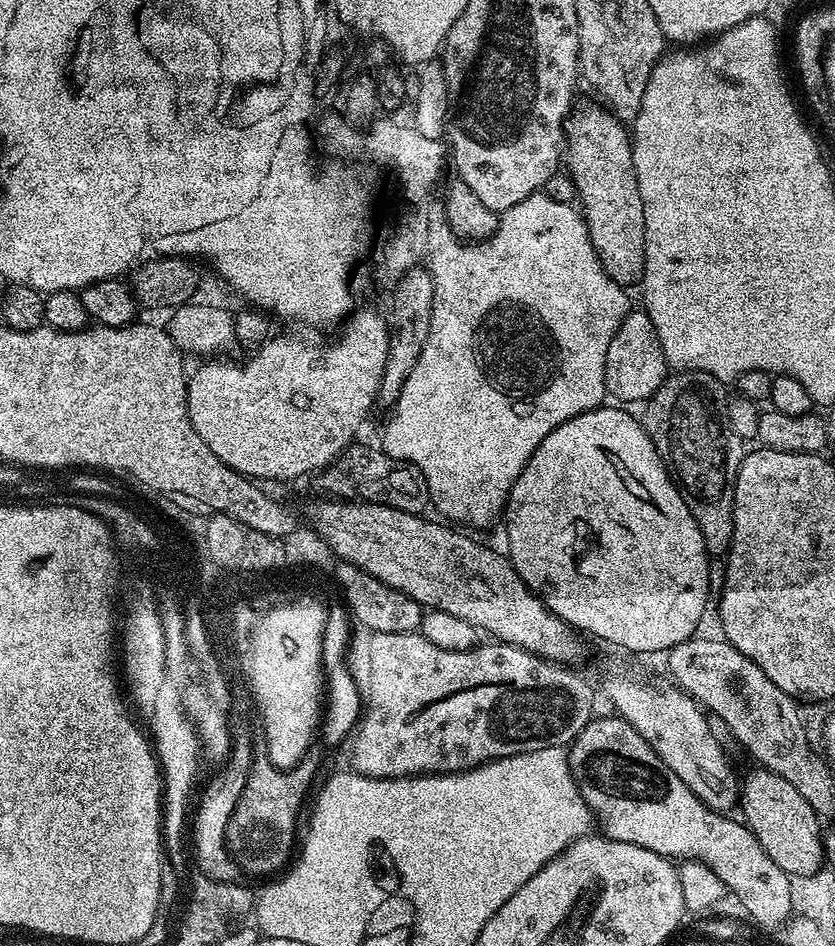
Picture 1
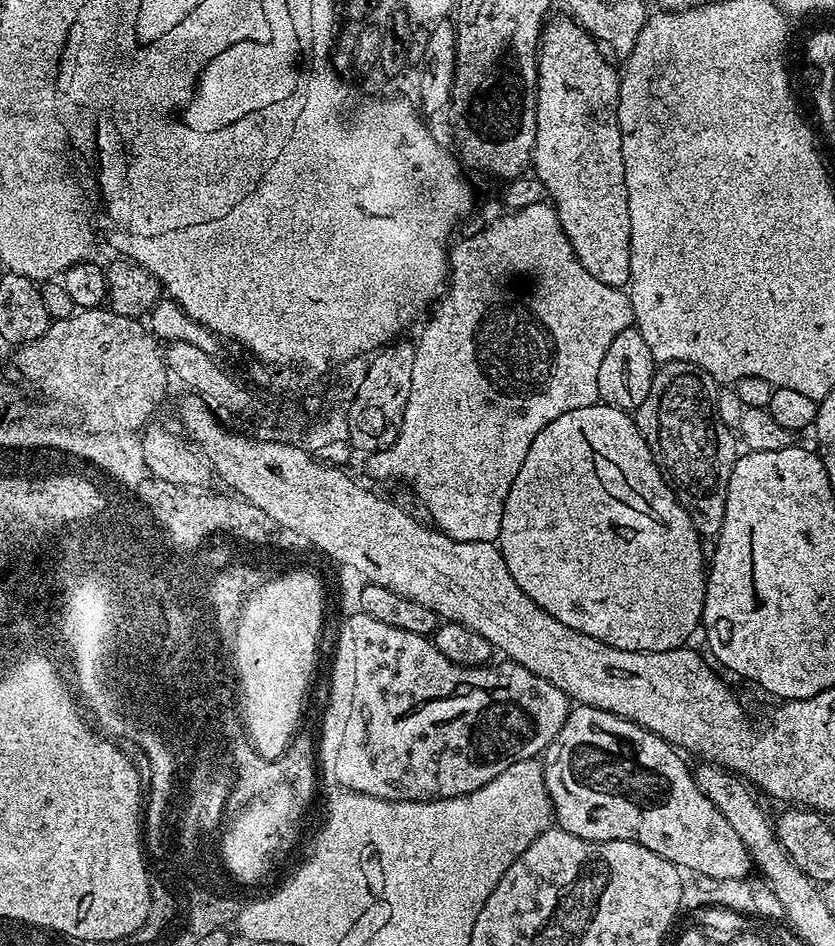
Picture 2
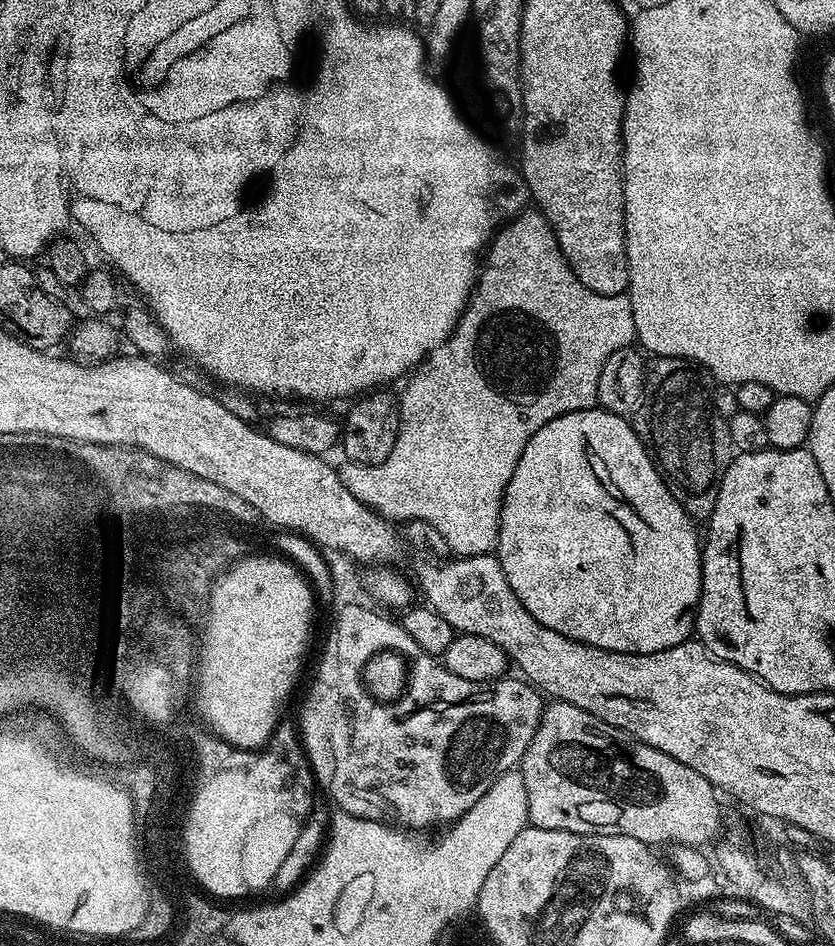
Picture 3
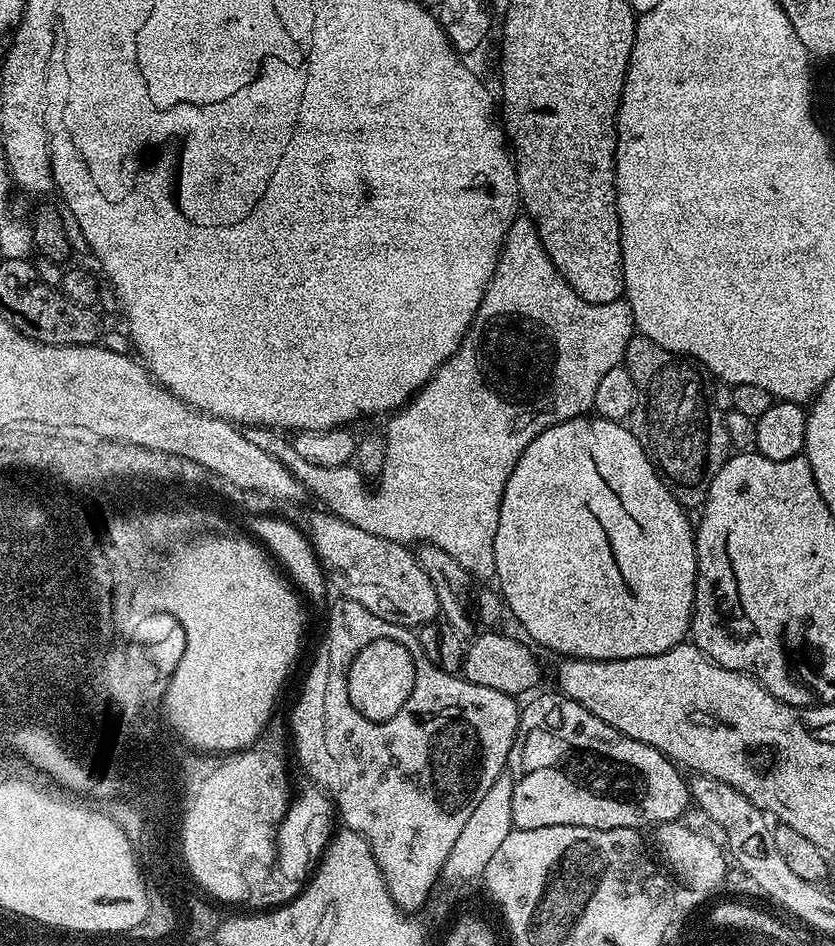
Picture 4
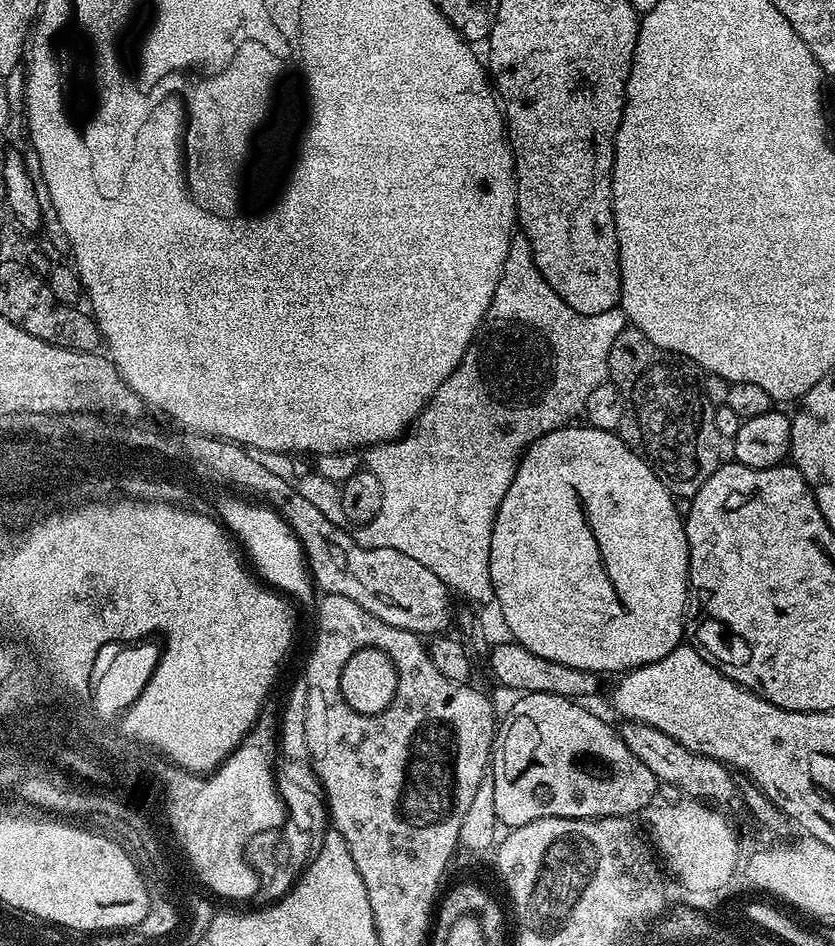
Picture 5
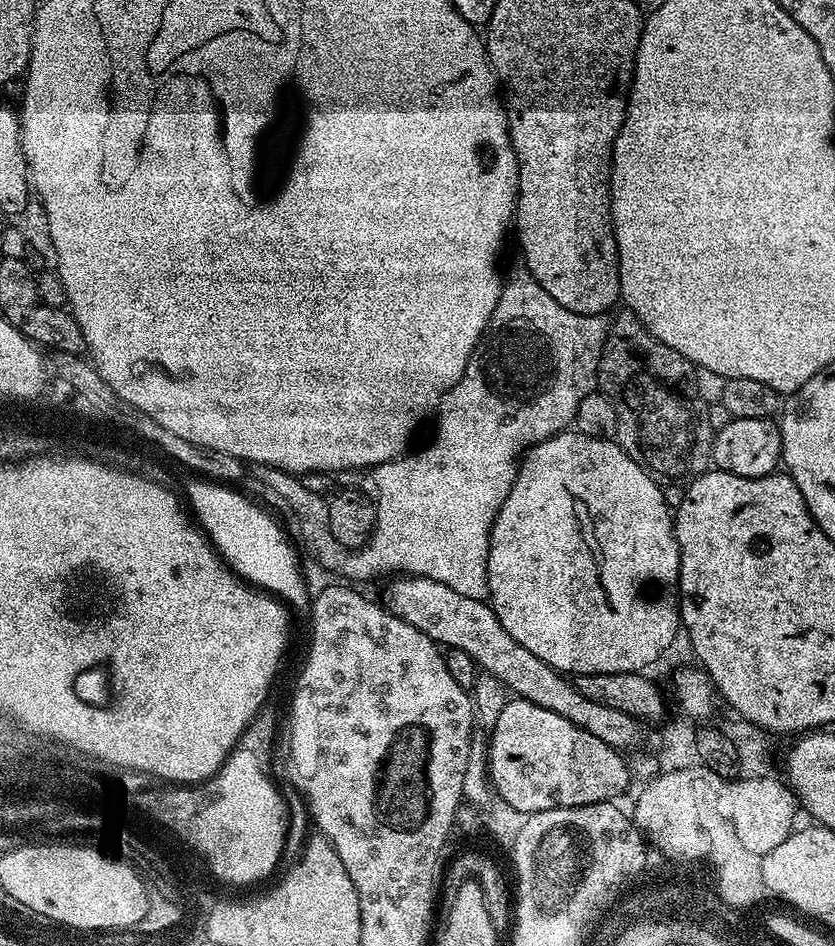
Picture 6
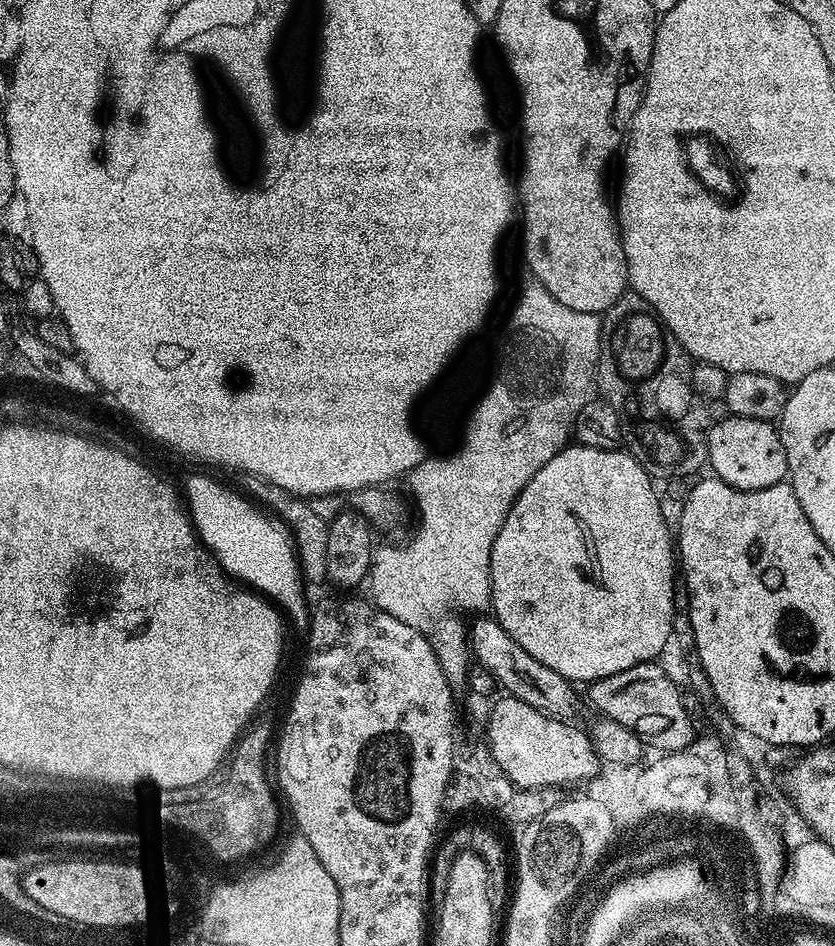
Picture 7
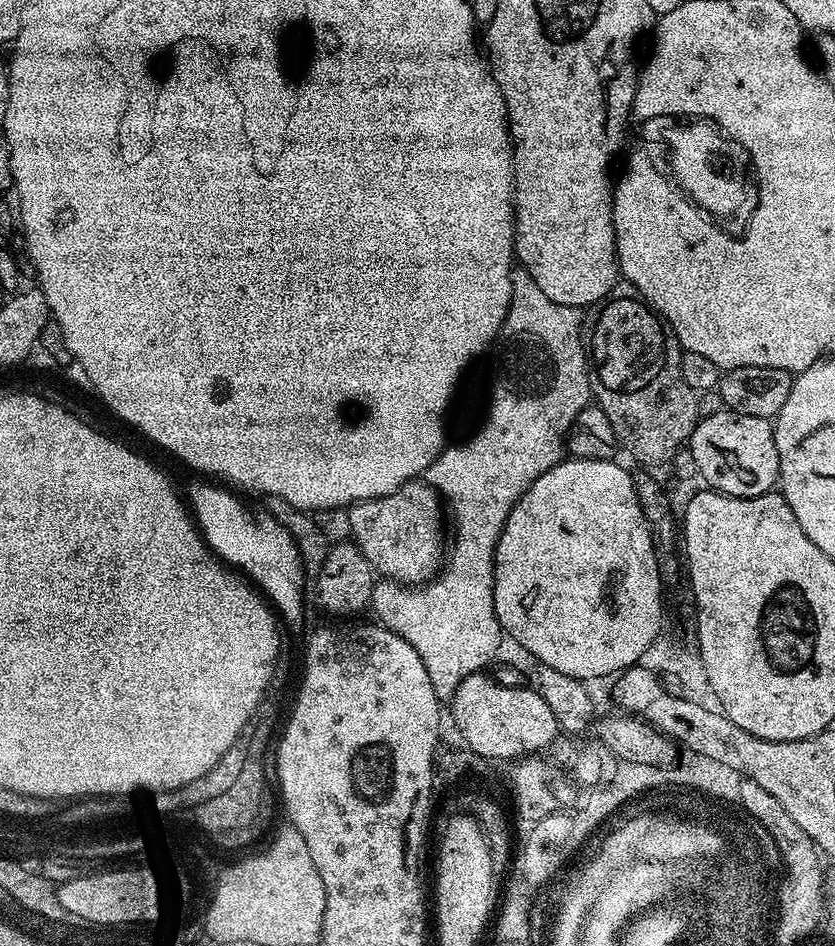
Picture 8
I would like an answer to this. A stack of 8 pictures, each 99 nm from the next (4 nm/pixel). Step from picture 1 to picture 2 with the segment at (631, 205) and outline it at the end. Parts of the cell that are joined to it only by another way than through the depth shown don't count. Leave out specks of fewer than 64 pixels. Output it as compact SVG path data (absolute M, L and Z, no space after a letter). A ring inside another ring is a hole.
M555 18L549 19L544 25L544 31L540 34L540 51L538 53L538 59L536 62L536 116L537 116L537 140L534 142L532 152L531 171L534 173L535 179L542 182L547 199L550 201L553 208L555 208L558 214L558 222L562 226L562 230L566 234L566 238L570 242L570 246L574 250L574 254L578 258L578 262L582 262L582 266L585 270L594 278L598 278L598 282L602 282L606 286L611 288L623 289L625 285L629 283L628 275L630 274L630 210L627 209L627 190L626 190L626 178L624 177L624 163L622 162L622 154L620 153L620 130L618 122L618 110L619 106L619 90L620 90L620 76L617 69L614 70L610 65L604 61L604 56L600 53L601 45L594 39L592 33L588 32L583 25L576 22L575 19L567 18L568 20L555 20Z

